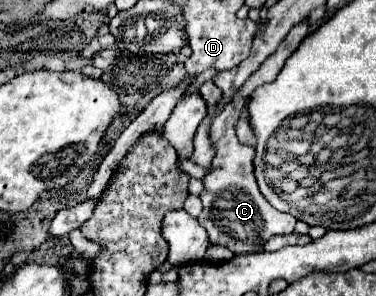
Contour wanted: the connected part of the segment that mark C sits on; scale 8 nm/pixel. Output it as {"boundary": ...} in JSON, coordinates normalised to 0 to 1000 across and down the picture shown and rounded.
{"boundary":[[[809,74],[782,88],[782,101],[771,101],[771,115],[755,128],[755,142],[739,155],[739,169],[729,182],[718,182],[718,196],[707,196],[707,209],[697,209],[686,243],[676,243],[654,270],[654,291],[644,291],[644,304],[633,304],[633,318],[617,324],[617,338],[596,358],[596,372],[564,412],[564,466],[569,466],[569,493],[574,493],[574,527],[564,541],[559,588],[548,588],[548,601],[543,601],[543,649],[532,655],[543,709],[527,730],[527,750],[548,770],[564,824],[601,831],[622,858],[686,851],[686,845],[697,845],[702,818],[718,797],[782,784],[787,736],[771,730],[766,716],[739,716],[697,662],[686,615],[681,615],[681,595],[676,595],[681,507],[633,473],[628,412],[638,405],[638,385],[649,378],[665,318],[686,291],[734,270],[734,257],[755,230],[755,209],[787,176],[793,149],[814,128],[814,115],[819,115],[819,88]]]}

